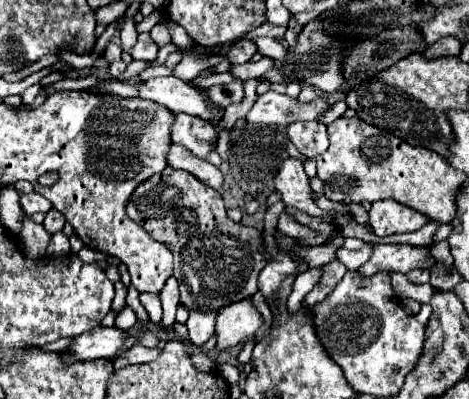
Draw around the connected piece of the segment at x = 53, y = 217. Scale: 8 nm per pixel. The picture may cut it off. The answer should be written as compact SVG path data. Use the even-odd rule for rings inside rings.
M52 209L50 213L46 213L44 227L46 227L46 231L48 231L50 235L52 235L52 233L56 233L56 231L60 231L60 229L64 227L64 223L66 223L64 215L62 215L62 213L58 213L56 209Z

